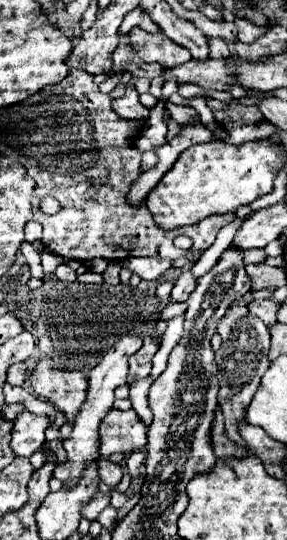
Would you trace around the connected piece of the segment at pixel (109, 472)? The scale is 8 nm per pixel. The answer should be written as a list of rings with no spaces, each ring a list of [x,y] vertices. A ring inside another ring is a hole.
[[[108,459],[98,461],[98,477],[104,485],[108,485],[110,491],[116,491],[116,485],[120,483],[122,475],[124,475],[124,469],[114,465],[112,461],[108,461]]]

